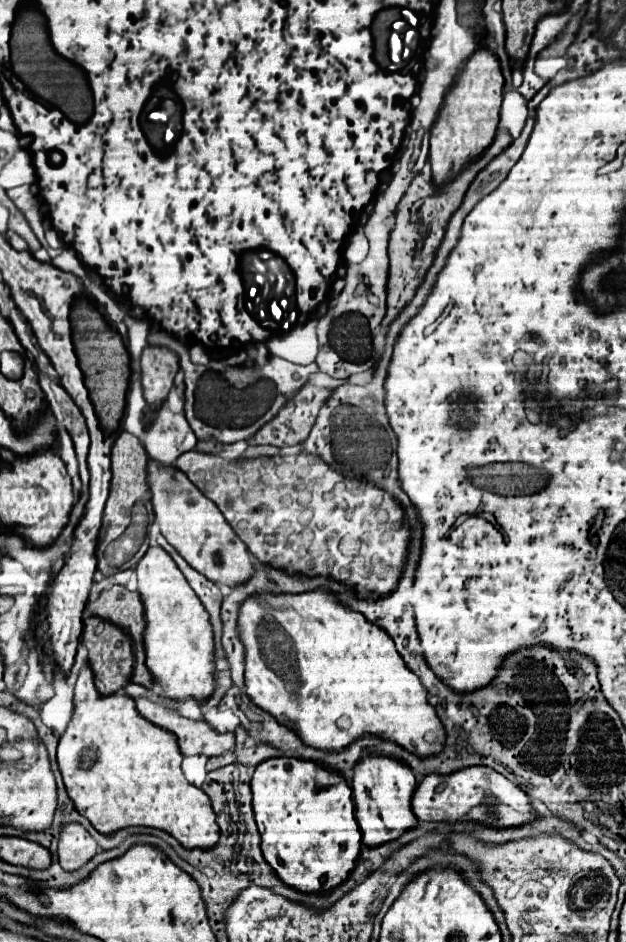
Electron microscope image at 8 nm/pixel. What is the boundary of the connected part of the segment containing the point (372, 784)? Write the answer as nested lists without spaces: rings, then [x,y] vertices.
[[[364,756],[354,768],[352,798],[356,804],[356,820],[362,832],[362,844],[368,848],[382,846],[386,842],[398,840],[406,830],[418,826],[418,818],[412,812],[412,794],[416,790],[416,778],[398,760],[388,760],[386,756]]]

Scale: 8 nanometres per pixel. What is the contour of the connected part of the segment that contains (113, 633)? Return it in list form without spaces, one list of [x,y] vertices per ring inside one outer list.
[[[90,616],[84,620],[82,644],[88,650],[88,664],[94,672],[94,680],[96,680],[96,688],[100,696],[110,696],[122,690],[130,682],[130,668],[134,664],[134,654],[132,654],[130,638],[126,636],[126,632],[118,630],[118,626],[112,626],[106,620],[98,620],[96,616]]]

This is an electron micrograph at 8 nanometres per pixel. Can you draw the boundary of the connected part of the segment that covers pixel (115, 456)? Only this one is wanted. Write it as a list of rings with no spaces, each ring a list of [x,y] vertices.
[[[122,432],[116,442],[112,444],[112,480],[110,480],[110,496],[106,500],[106,508],[104,508],[104,518],[102,518],[102,526],[100,526],[100,534],[98,534],[98,552],[104,552],[106,546],[116,540],[130,524],[130,510],[134,506],[136,500],[146,498],[148,494],[148,484],[146,484],[146,476],[148,476],[148,454],[144,450],[144,446],[140,444],[140,440],[136,436],[132,436],[130,432]]]

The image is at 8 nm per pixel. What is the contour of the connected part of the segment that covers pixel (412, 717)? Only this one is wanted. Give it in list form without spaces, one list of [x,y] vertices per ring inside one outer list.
[[[316,590],[316,592],[306,592],[306,594],[282,594],[282,596],[260,594],[260,596],[252,596],[246,600],[246,604],[242,604],[242,616],[238,618],[238,630],[242,636],[244,648],[246,648],[246,688],[244,688],[246,696],[260,710],[274,716],[278,724],[294,730],[306,746],[312,746],[312,748],[318,748],[324,752],[342,752],[354,740],[362,738],[364,734],[374,734],[374,736],[390,740],[390,742],[402,746],[404,750],[408,750],[416,756],[422,756],[422,758],[430,758],[430,756],[436,756],[442,752],[442,748],[446,744],[446,730],[444,730],[440,718],[436,716],[436,710],[428,704],[428,692],[422,686],[422,682],[418,680],[418,676],[414,676],[414,672],[410,672],[406,668],[404,660],[398,656],[394,642],[390,640],[390,636],[386,636],[386,632],[380,632],[378,626],[366,622],[366,618],[358,616],[358,612],[350,612],[346,606],[338,604],[334,594],[330,594],[326,590]]]

